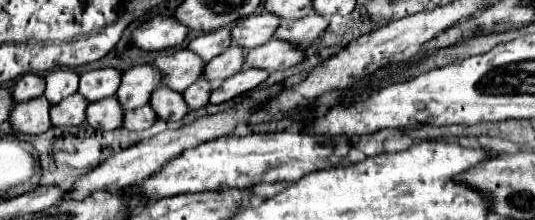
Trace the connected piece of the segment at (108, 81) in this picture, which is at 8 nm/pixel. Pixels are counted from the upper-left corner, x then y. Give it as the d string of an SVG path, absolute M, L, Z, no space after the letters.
M95 69L81 75L79 93L87 101L99 101L117 93L121 85L121 71L119 69Z

